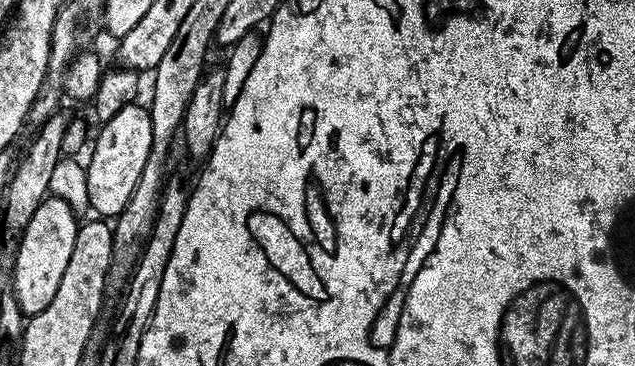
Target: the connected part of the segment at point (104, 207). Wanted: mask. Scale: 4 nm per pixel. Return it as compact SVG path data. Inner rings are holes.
M134 102L123 106L123 110L119 110L119 114L115 114L115 118L104 121L100 125L101 133L97 136L97 141L95 139L92 141L91 150L93 148L93 153L90 154L89 160L87 159L87 167L85 173L87 174L87 198L89 199L89 207L98 217L101 218L115 218L120 214L124 208L127 206L127 202L131 198L131 194L135 194L135 186L139 182L139 174L143 174L143 166L147 166L147 158L149 157L149 151L151 150L151 118L149 117L148 107L142 106L140 108L140 103Z

